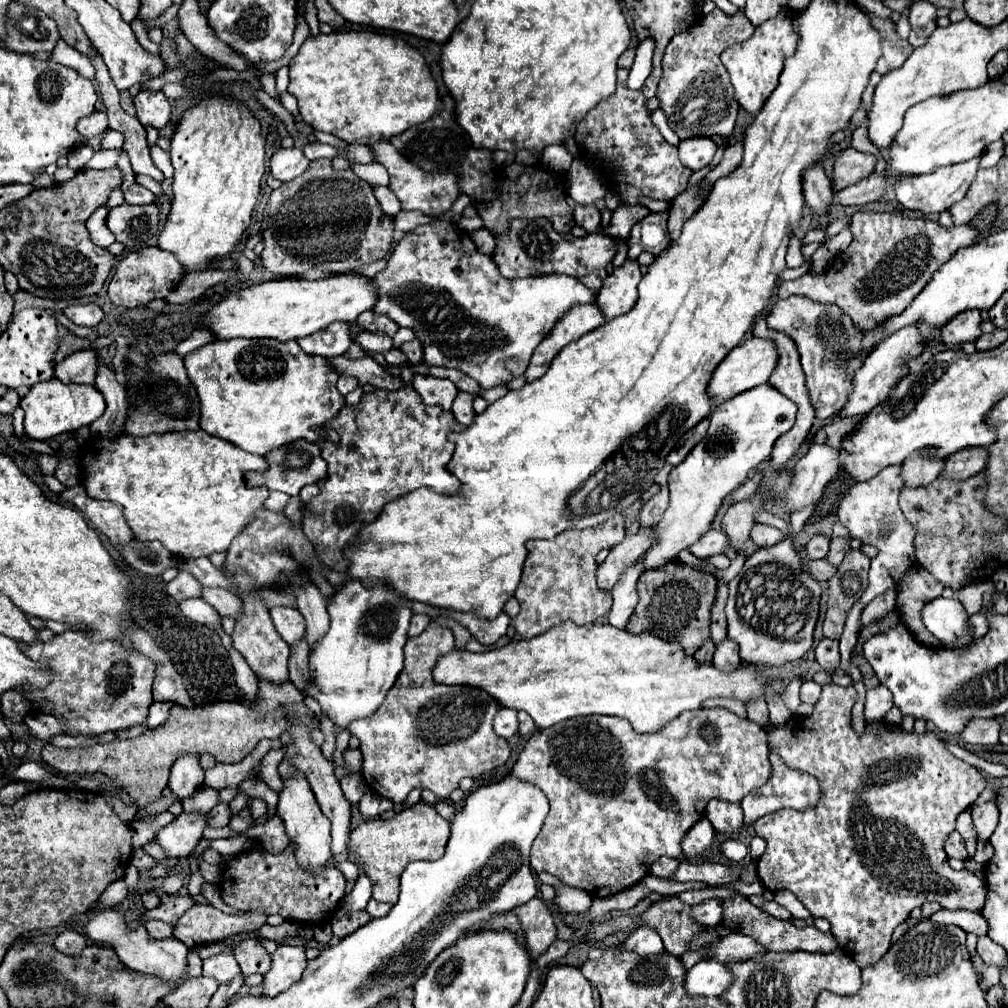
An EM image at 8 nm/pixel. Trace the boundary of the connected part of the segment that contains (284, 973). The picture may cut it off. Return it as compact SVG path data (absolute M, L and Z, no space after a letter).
M277 946L271 958L273 964L263 982L265 996L277 996L291 988L295 982L301 980L301 974L307 966L305 946Z

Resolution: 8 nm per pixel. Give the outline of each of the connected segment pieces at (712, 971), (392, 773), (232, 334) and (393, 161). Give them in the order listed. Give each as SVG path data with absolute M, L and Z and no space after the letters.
M701 960L687 970L685 988L693 996L721 996L733 980L735 976L729 964L719 960Z
M435 622L421 636L409 638L405 668L387 692L385 702L371 716L357 718L347 726L361 740L362 776L367 786L395 804L401 804L413 788L429 788L445 800L461 778L477 778L503 766L511 756L507 740L493 730L493 718L501 706L491 694L473 686L437 684L431 678L437 660L451 650L455 650L453 632Z
M335 274L335 276L325 276L319 280L295 280L295 278L281 278L281 280L269 280L261 282L257 286L247 286L243 290L237 290L223 298L217 306L213 306L205 318L203 324L209 324L215 332L217 338L275 338L275 340L297 340L303 336L309 336L317 332L319 328L327 328L331 322L341 320L341 322L355 322L357 316L369 308L373 308L379 300L379 288L373 278L367 278L363 274Z
M383 140L383 142L377 142L377 144L371 144L371 148L375 152L375 160L381 162L387 168L387 172L391 176L389 188L399 198L403 210L419 210L427 216L439 216L439 214L447 212L453 206L453 202L457 200L457 196L461 194L459 184L457 184L457 176L441 176L439 172L427 176L427 172L421 172L421 168L417 168L415 164L409 164L409 160L405 160L393 148L391 142Z

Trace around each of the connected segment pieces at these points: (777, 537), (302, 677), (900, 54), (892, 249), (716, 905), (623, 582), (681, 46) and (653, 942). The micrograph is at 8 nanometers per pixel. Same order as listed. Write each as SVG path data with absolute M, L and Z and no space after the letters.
M755 524L753 530L751 530L751 538L757 546L773 546L777 542L783 540L783 534L781 530L773 528L773 526L765 526L765 524Z
M305 638L291 647L289 657L289 680L299 689L303 690L307 687L307 680L311 680L309 674L309 646L305 644Z
M871 16L871 20L873 20L873 26L881 32L881 42L883 42L883 56L879 60L877 72L887 74L889 70L901 66L909 58L913 48L907 40L901 40L897 36L893 20L883 20L883 18L877 18L877 16Z
M855 212L851 216L851 232L853 232L851 246L845 252L841 252L839 256L835 256L831 266L821 276L805 274L797 280L781 282L779 298L789 298L791 294L799 294L799 296L807 296L811 300L837 304L843 312L847 312L851 316L851 320L857 326L861 326L863 332L871 332L877 326L885 324L891 316L901 314L913 302L913 298L929 284L933 274L959 248L975 244L977 236L979 236L979 232L969 224L945 228L945 226L931 222L931 220L909 218L903 214L889 214L889 212Z
M705 900L697 906L693 906L693 918L695 920L701 920L701 924L713 928L721 922L721 916L723 916L723 906L721 906L721 900Z
M637 560L635 564L631 564L621 578L617 580L617 584L611 588L613 594L613 608L609 612L609 624L613 624L615 628L625 628L629 616L633 614L637 602L639 602L639 594L637 594L637 580L643 574L645 566L643 560Z
M715 8L701 16L691 28L671 38L663 56L663 78L659 82L659 108L665 110L673 132L685 140L693 136L723 136L729 138L735 126L739 104L733 94L729 72L721 62L721 52L733 44L747 40L755 26L737 10L733 16Z
M639 926L623 944L621 948L627 948L627 950L633 950L637 952L639 956L651 956L651 954L659 954L663 952L663 942L661 938L657 936L657 930L651 928L651 926Z

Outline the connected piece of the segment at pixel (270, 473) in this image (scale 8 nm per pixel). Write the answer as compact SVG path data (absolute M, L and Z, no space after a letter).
M297 440L267 456L267 472L249 472L245 478L249 486L261 484L269 490L281 490L289 496L297 496L303 486L315 484L323 478L321 472L325 472L325 468L313 468L313 460L321 460L319 446L309 444L307 440Z

